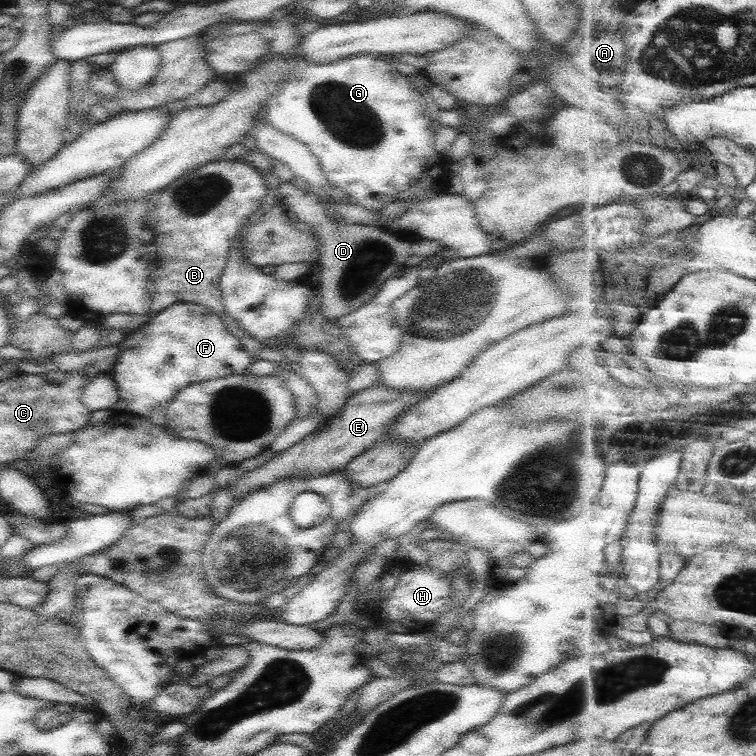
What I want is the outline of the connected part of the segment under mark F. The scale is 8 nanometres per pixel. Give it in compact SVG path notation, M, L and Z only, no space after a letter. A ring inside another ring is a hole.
M178 300L162 308L161 312L157 312L145 324L125 335L117 345L117 361L111 368L110 377L115 381L119 398L124 400L123 410L134 416L148 418L152 408L164 410L182 388L204 380L243 374L255 361L241 346L239 338L227 331L218 314L204 304Z

